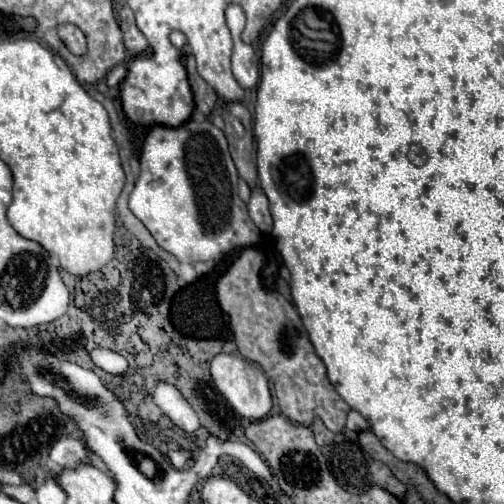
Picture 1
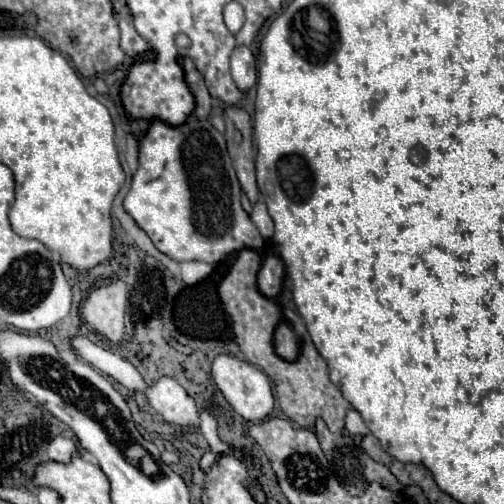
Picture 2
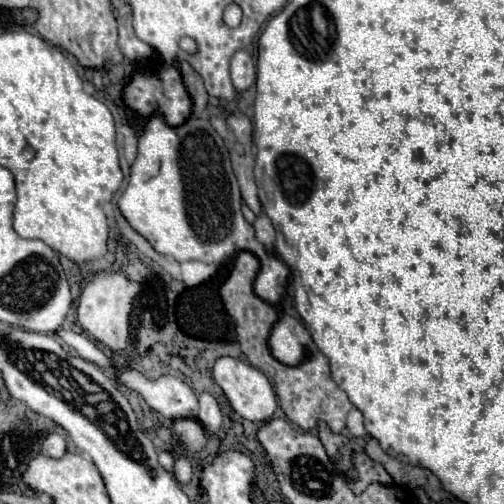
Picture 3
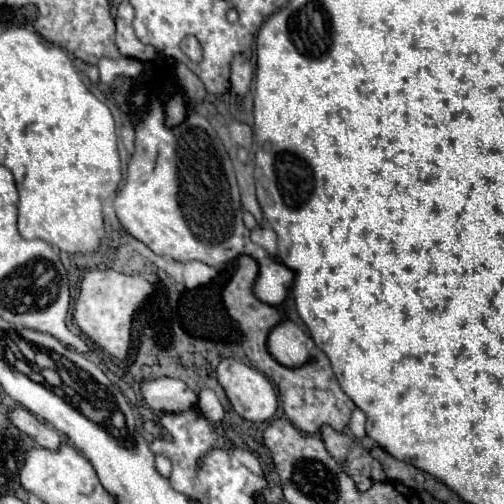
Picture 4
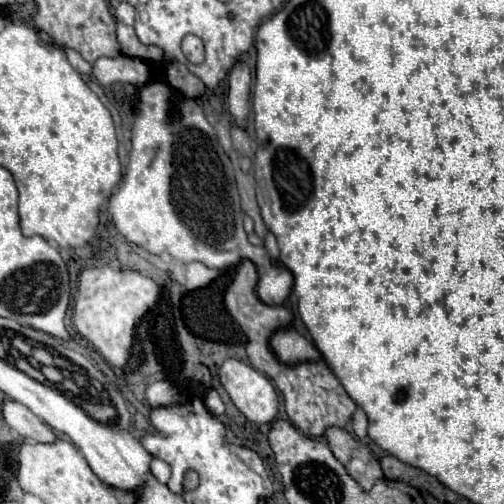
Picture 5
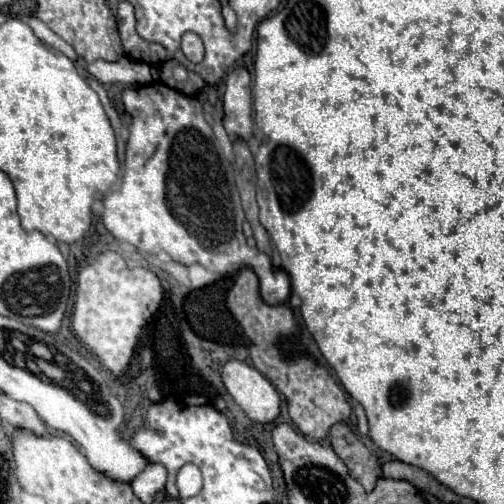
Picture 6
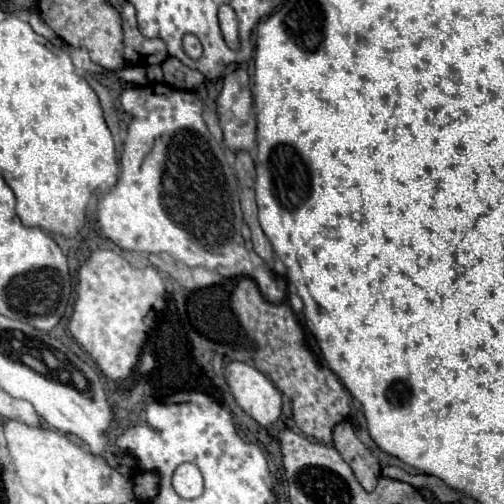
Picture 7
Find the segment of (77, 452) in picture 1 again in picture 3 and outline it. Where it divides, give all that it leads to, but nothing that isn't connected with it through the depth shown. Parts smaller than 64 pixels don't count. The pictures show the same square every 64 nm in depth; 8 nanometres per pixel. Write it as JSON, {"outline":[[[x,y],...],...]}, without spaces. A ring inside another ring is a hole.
{"outline":[[[48,432],[42,442],[42,450],[54,458],[60,458],[66,452],[66,448],[68,448],[68,444],[62,438],[62,434],[58,434],[58,432]]]}

